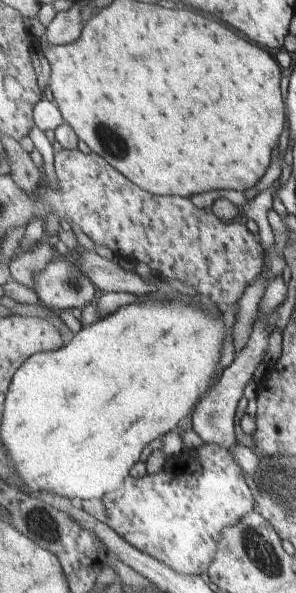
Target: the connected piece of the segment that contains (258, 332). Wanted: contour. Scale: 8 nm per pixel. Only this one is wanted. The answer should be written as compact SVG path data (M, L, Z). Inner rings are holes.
M259 315L246 348L235 355L234 362L226 367L219 381L209 392L198 402L194 413L192 414L191 424L194 431L204 440L205 443L215 443L224 447L233 448L237 444L237 430L235 424L238 424L239 418L235 418L237 408L241 404L243 392L247 384L252 382L255 368L259 366L266 358L265 354L270 350L269 338L273 336L267 332L267 317Z

